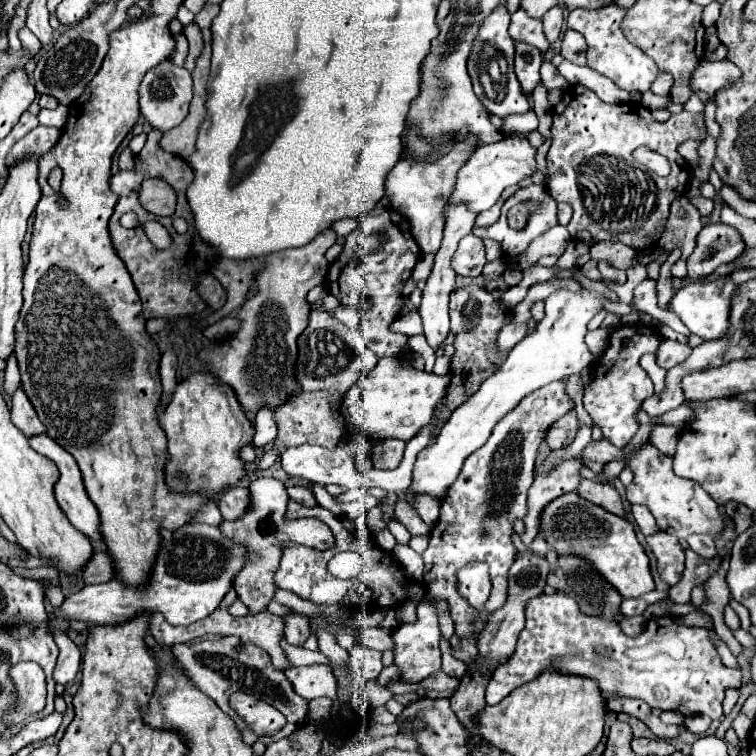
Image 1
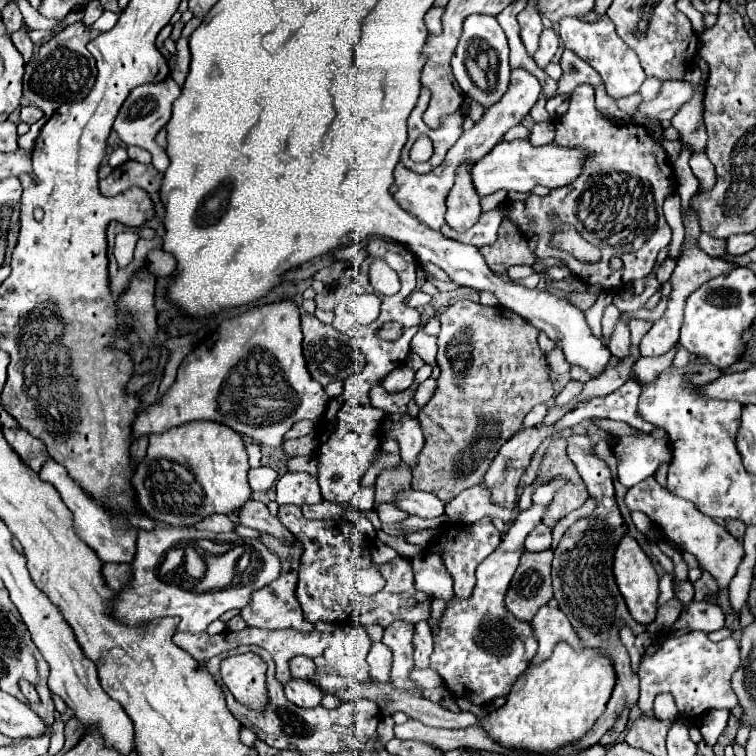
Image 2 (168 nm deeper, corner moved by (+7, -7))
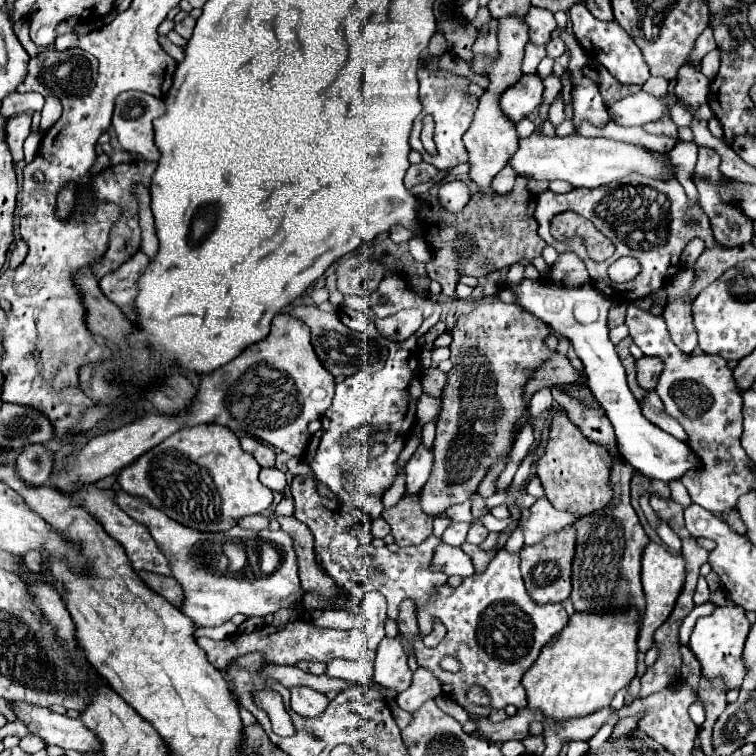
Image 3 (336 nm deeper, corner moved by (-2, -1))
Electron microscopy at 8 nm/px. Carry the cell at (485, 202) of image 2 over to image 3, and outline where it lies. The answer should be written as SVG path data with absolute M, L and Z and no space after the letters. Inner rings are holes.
M506 166L504 170L500 170L496 176L494 176L494 180L492 180L492 184L490 184L490 188L496 192L496 194L500 194L500 196L504 196L504 194L508 194L510 190L512 190L512 186L514 186L514 172Z

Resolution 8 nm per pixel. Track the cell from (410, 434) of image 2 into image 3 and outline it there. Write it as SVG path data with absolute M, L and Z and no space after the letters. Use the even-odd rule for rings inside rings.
M420 442L416 452L412 454L410 462L404 466L404 472L406 472L406 490L414 490L414 494L418 494L422 490L422 486L426 484L426 478L430 476L432 462L434 462L432 450L426 448L424 442Z

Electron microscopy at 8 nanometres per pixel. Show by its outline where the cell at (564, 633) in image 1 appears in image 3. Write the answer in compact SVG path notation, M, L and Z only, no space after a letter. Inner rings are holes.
M722 606L714 614L698 618L696 628L690 638L690 650L700 662L702 678L704 680L722 680L726 692L736 690L742 684L744 678L744 662L742 662L742 650L744 642L750 630L750 622L744 616L744 610L738 606Z

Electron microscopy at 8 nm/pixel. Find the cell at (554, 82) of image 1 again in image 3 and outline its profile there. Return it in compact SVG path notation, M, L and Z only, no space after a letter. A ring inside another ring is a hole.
M532 6L526 14L526 24L528 24L528 34L534 44L546 44L552 38L552 32L556 30L556 20L550 10L536 8Z

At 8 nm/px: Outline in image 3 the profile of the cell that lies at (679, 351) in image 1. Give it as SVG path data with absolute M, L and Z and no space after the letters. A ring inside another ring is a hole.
M642 356L636 362L636 380L644 390L656 388L656 382L660 378L660 372L664 370L664 362L656 356Z

